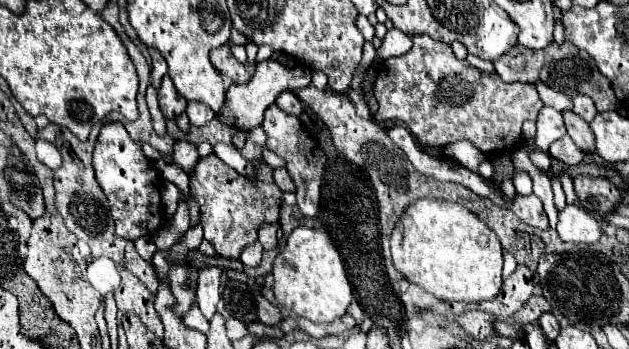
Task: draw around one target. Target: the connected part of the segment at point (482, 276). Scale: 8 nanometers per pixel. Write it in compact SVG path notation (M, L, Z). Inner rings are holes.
M421 198L407 206L391 234L395 268L409 282L447 302L483 302L501 292L503 248L497 236L465 206L457 202Z

